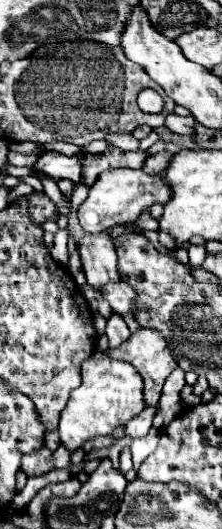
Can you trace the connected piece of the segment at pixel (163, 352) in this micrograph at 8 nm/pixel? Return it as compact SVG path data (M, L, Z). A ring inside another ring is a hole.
M140 329L136 333L130 335L128 341L124 341L120 347L116 349L108 349L106 355L110 359L116 359L116 361L126 361L130 365L136 367L136 371L142 375L144 379L144 401L146 405L156 405L158 399L160 399L160 391L162 391L162 385L166 381L166 377L174 371L176 367L176 361L170 353L170 349L166 347L166 341L160 333L154 333L150 329Z

